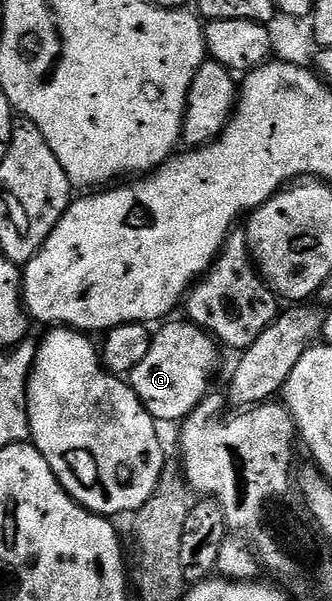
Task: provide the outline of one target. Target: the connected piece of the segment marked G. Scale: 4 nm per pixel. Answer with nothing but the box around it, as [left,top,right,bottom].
[127,320,222,422]

